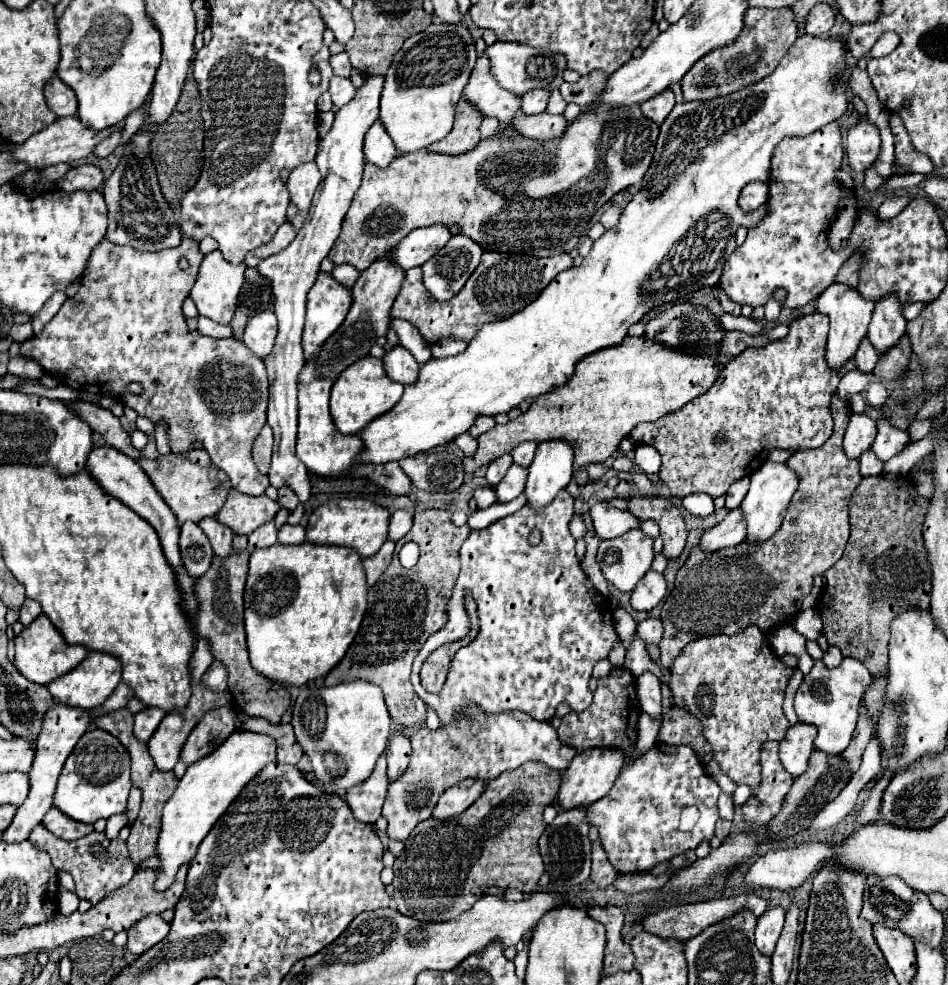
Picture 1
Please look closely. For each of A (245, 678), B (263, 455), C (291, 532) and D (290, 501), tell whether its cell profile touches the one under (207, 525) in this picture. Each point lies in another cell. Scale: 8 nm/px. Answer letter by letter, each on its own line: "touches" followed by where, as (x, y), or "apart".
A: touches (224, 558)
B: apart
C: apart
D: apart

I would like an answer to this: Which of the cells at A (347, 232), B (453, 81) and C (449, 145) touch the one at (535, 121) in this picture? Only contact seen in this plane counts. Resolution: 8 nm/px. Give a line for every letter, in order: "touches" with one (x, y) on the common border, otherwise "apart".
A: touches (546, 140)
B: apart
C: apart

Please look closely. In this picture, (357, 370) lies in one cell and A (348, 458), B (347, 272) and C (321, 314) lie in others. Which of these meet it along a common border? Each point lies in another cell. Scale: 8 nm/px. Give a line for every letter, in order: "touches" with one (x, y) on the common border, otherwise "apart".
A: touches (330, 395)
B: apart
C: apart

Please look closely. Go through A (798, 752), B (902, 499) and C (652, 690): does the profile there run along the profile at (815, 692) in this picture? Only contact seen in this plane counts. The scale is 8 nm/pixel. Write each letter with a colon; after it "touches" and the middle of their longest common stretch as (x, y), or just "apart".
A: touches (812, 726)
B: touches (860, 662)
C: apart

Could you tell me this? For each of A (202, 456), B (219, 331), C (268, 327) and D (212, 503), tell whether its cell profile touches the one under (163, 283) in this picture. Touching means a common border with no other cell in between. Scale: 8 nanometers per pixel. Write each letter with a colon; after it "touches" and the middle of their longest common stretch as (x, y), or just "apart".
A: touches (200, 448)
B: touches (211, 336)
C: touches (251, 350)
D: touches (223, 471)

